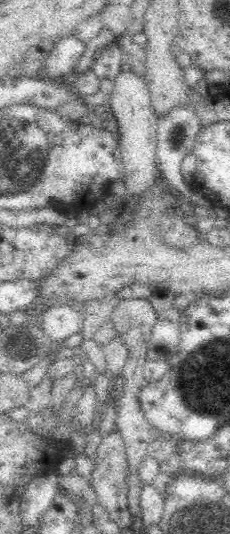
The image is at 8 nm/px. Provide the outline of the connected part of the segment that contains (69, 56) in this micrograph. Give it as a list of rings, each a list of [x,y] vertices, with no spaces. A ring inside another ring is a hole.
[[[69,35],[56,42],[49,58],[43,64],[42,73],[49,80],[63,80],[72,75],[73,68],[85,52],[86,42]]]

